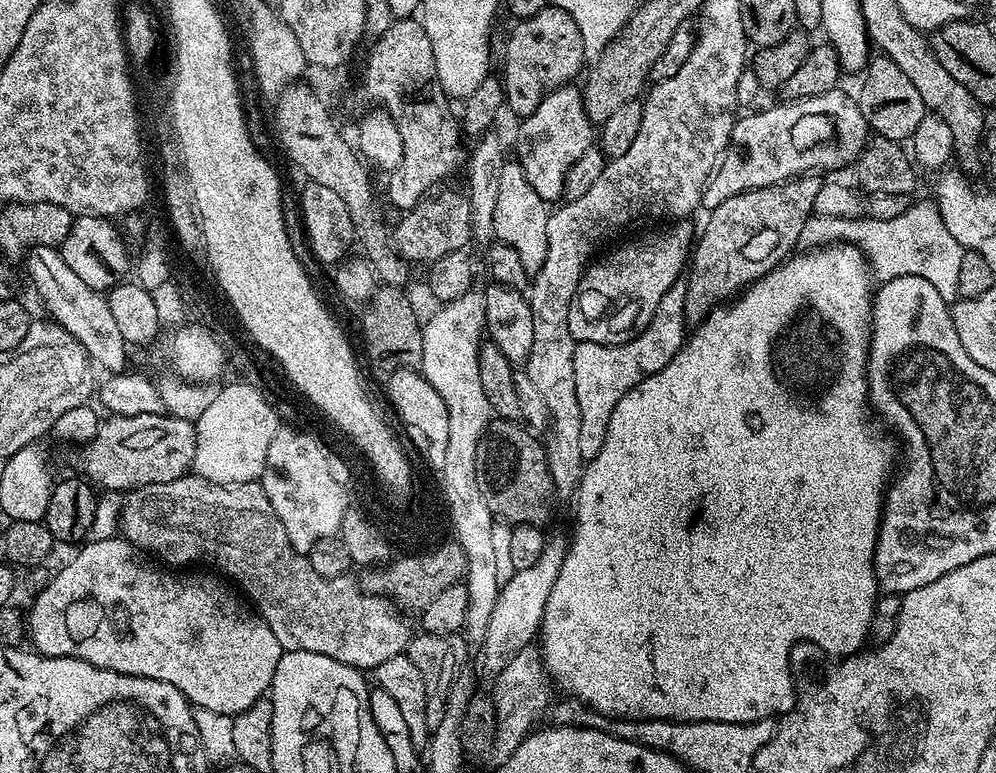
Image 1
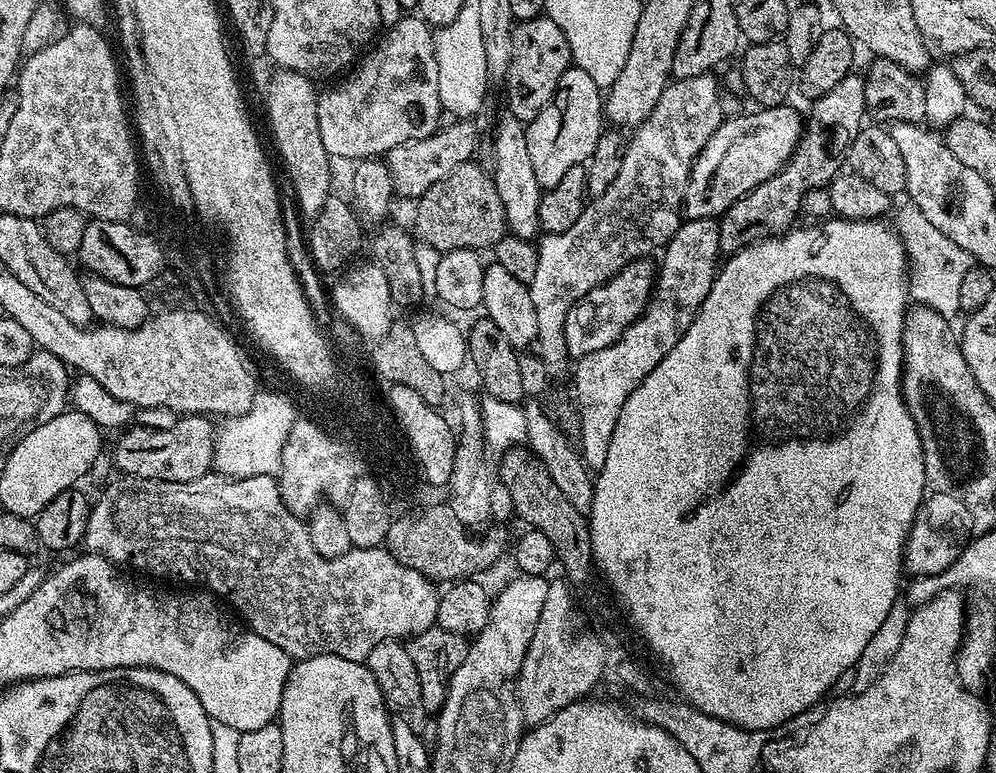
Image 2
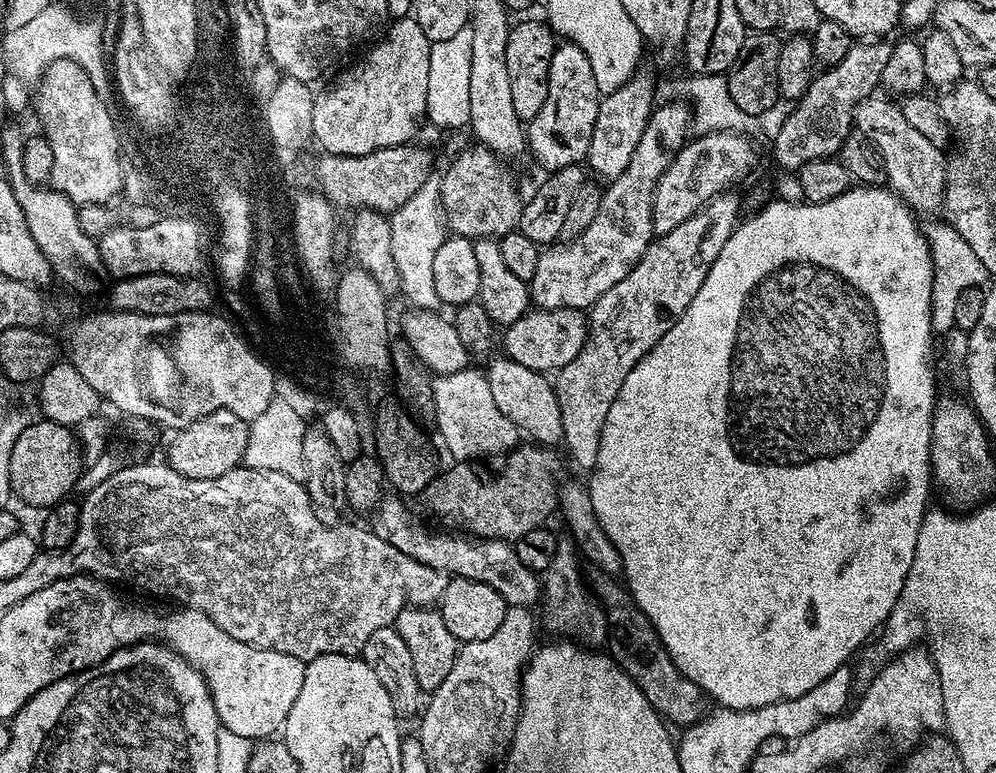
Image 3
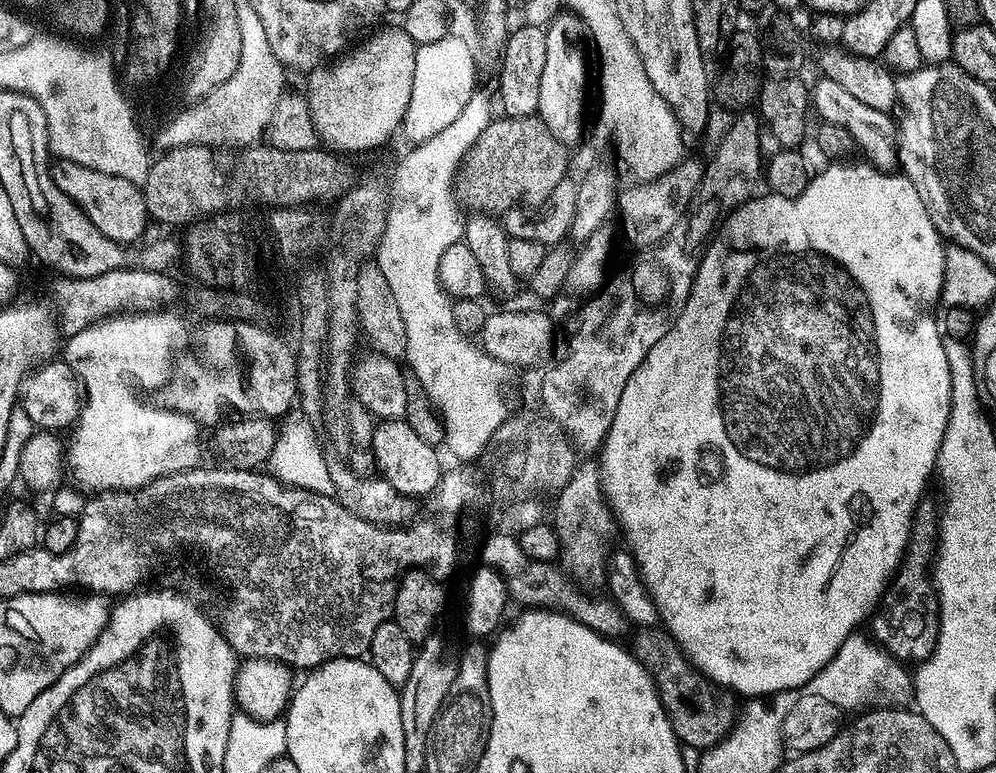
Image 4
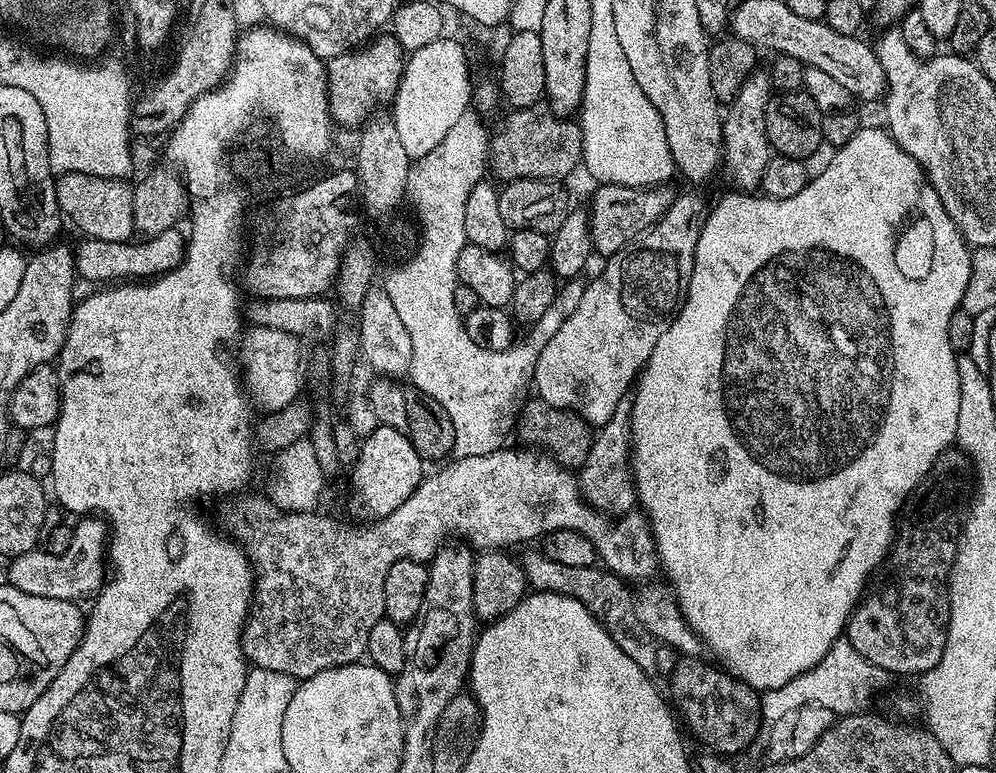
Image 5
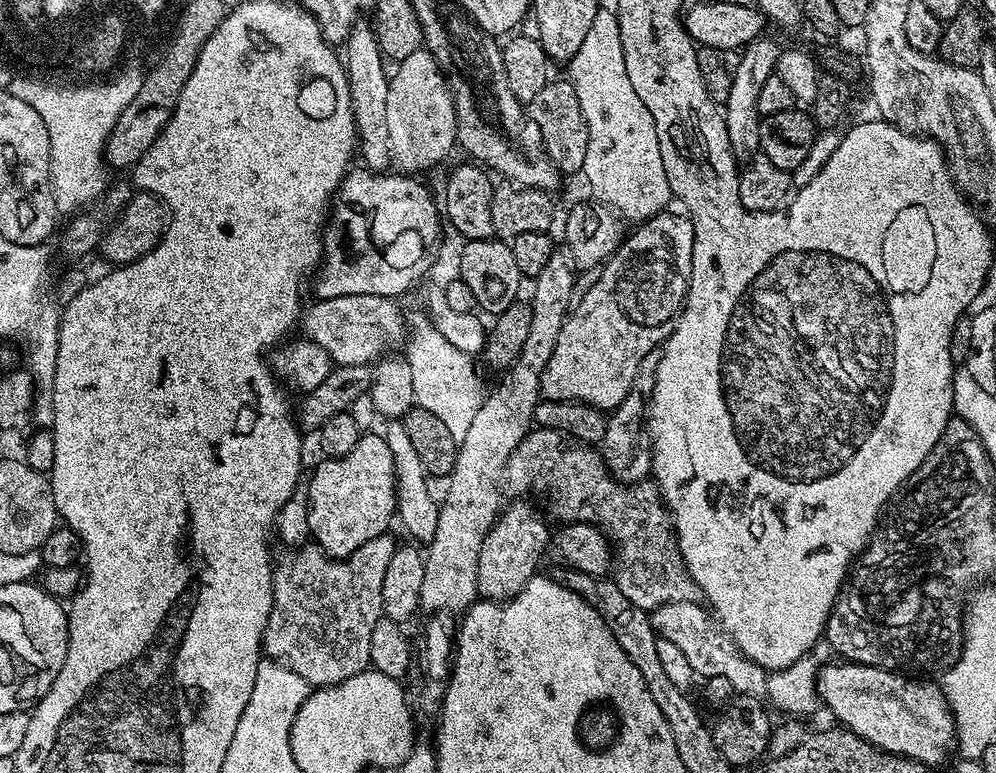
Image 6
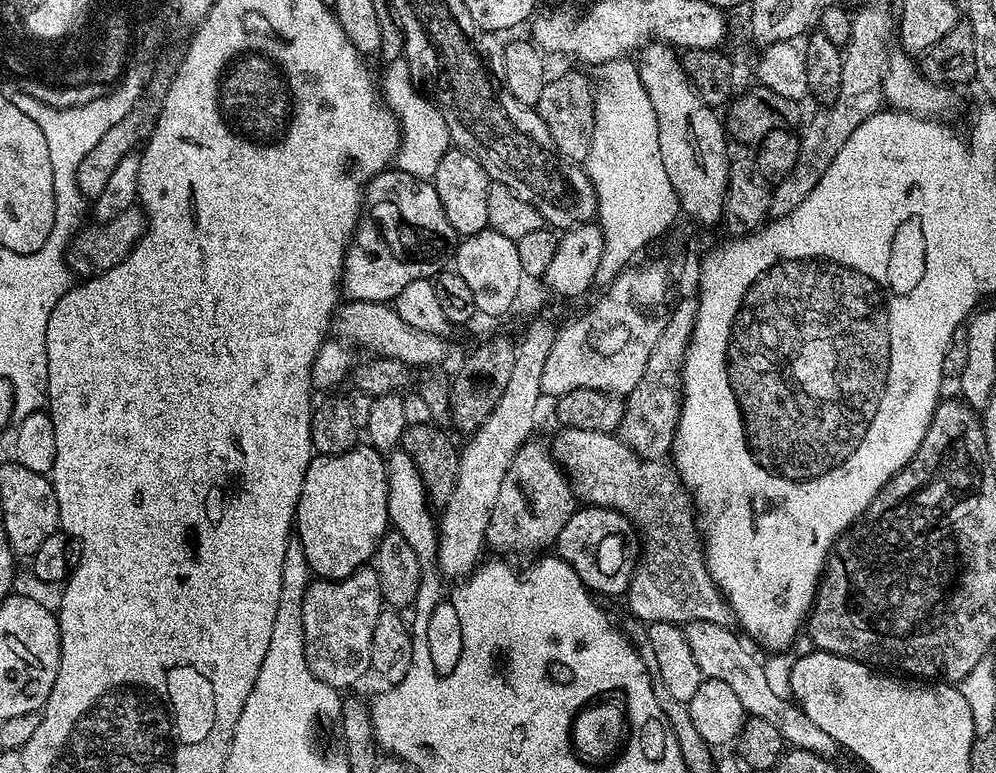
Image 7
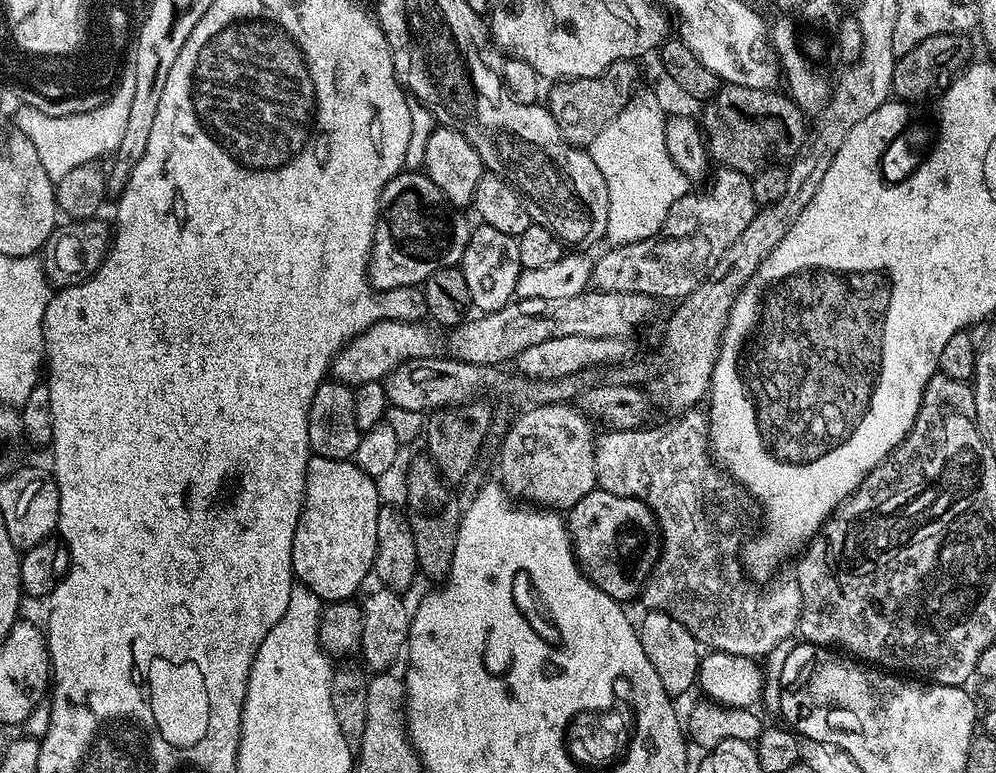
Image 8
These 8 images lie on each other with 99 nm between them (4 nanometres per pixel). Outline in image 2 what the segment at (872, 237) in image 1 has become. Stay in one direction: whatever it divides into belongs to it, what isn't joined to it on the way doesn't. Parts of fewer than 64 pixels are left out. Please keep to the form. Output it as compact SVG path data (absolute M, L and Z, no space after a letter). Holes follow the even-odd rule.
M904 202L900 209L897 207L896 224L894 231L900 237L904 247L904 255L908 258L906 269L907 279L910 281L910 296L913 301L925 304L930 310L934 310L942 316L955 317L954 314L961 311L958 296L961 293L961 281L966 272L974 267L972 255L958 242L946 238L942 230L937 230L926 219L926 214L918 210L911 202Z

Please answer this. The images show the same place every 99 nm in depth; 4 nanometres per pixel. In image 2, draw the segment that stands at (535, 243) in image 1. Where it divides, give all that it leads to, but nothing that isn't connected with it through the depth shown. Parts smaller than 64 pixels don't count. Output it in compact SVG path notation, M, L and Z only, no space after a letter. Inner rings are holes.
M507 114L501 116L500 121L495 121L496 133L492 136L491 167L494 171L491 178L496 184L498 198L502 200L507 231L520 240L531 241L540 232L538 202L542 189L538 178L534 178L534 170L530 167L530 154L526 151L525 125L513 116Z

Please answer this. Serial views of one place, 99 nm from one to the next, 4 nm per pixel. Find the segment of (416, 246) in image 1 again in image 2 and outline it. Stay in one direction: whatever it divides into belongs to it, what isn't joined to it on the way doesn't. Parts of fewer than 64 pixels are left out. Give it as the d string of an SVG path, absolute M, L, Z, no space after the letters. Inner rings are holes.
M475 159L462 162L462 166L450 170L442 182L434 182L434 186L430 186L430 190L426 190L415 201L414 236L421 245L441 254L463 248L483 250L491 249L506 235L504 207L498 198L496 184L492 181L489 169L476 163Z

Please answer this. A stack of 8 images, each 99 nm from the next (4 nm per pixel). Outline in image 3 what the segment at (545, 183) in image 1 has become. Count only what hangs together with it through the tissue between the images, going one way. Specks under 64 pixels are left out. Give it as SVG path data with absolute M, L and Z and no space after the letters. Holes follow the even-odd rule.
M557 43L550 58L546 102L542 102L542 110L538 110L535 118L526 124L527 151L529 153L532 151L533 158L544 167L544 170L565 168L587 161L590 138L594 134L594 122L598 118L601 99L602 93L598 90L598 82L594 82L594 69L590 67L590 58L586 58L586 54L582 54L582 50L576 44Z

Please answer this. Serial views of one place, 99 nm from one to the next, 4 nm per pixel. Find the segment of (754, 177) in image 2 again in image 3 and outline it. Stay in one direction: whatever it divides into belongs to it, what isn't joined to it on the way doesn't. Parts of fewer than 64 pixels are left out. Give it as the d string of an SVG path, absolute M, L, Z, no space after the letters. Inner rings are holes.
M736 132L708 133L689 139L673 156L656 187L652 203L653 233L656 236L670 234L674 226L682 226L686 218L693 216L715 196L746 179L748 171L756 164L756 148L752 144L755 143L748 136Z

